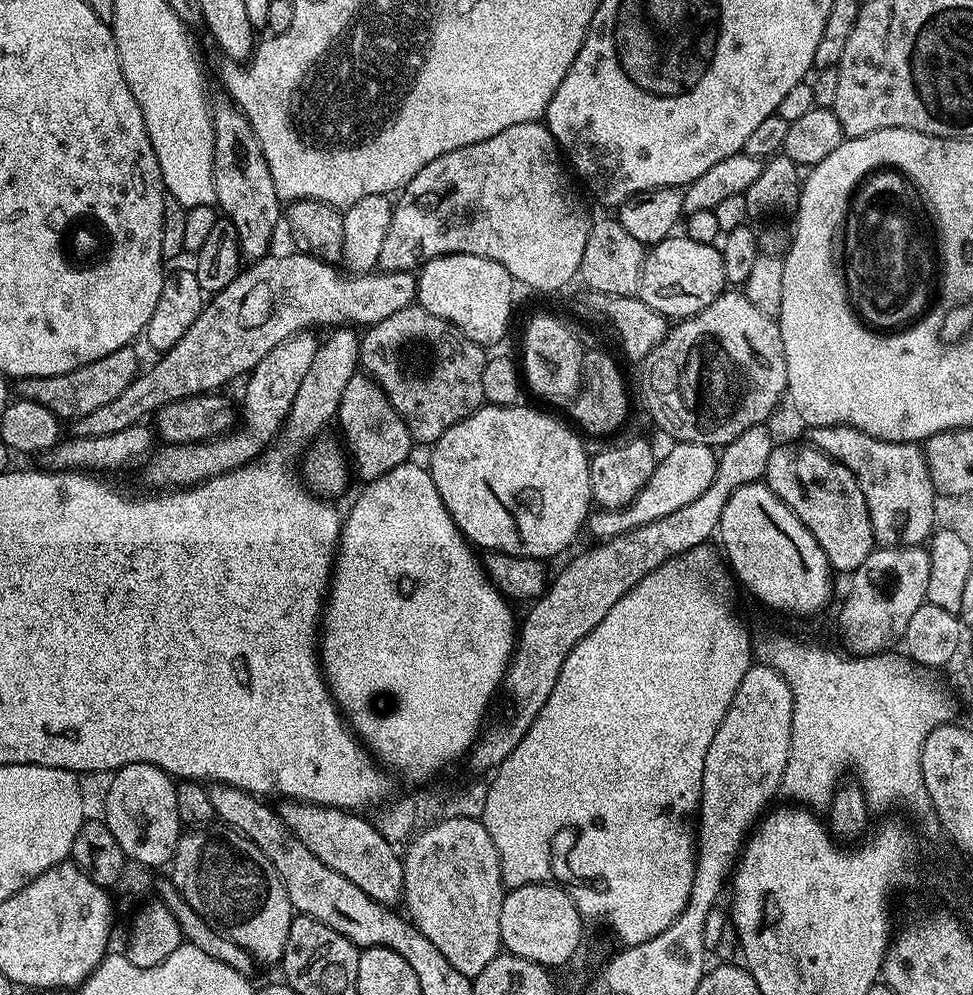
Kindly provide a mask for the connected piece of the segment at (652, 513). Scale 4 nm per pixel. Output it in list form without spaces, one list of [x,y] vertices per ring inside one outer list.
[[[676,442],[671,446],[673,448],[665,456],[661,455],[657,459],[656,468],[650,474],[646,486],[642,486],[642,490],[625,508],[600,510],[597,511],[597,516],[595,513],[591,517],[590,528],[592,524],[593,534],[600,536],[596,538],[622,535],[623,532],[640,527],[644,523],[664,518],[687,503],[694,502],[714,482],[718,456],[709,445]]]

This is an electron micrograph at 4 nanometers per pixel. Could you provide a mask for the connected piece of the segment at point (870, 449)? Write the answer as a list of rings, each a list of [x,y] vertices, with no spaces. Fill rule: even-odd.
[[[848,424],[814,428],[810,435],[815,447],[854,474],[862,490],[862,498],[866,498],[866,510],[870,514],[877,545],[885,548],[915,548],[931,537],[936,523],[934,508],[938,493],[932,485],[924,449],[919,443],[886,442]]]

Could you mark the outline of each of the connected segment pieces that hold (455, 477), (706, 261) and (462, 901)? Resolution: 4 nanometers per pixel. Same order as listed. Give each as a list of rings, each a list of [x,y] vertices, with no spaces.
[[[488,404],[480,407],[474,414],[462,418],[462,422],[450,426],[450,430],[446,430],[446,434],[442,434],[442,438],[438,438],[436,443],[431,445],[430,483],[435,486],[437,497],[452,516],[452,520],[459,526],[464,539],[475,545],[477,549],[505,552],[511,556],[528,556],[532,560],[544,562],[547,561],[547,556],[556,556],[559,552],[566,551],[575,542],[580,527],[583,524],[585,527],[589,519],[588,507],[593,507],[594,504],[590,486],[590,452],[584,449],[583,442],[579,440],[581,437],[567,423],[564,425],[562,421],[555,420],[554,417],[547,416],[546,413],[539,412],[536,408],[524,407],[503,408],[497,404]]]
[[[673,234],[647,249],[639,298],[666,318],[687,318],[706,310],[725,291],[722,254],[716,244],[694,242],[687,234]]]
[[[451,818],[419,834],[402,852],[403,907],[408,907],[412,923],[438,946],[450,966],[474,978],[502,952],[500,919],[506,889],[498,850],[481,819]]]

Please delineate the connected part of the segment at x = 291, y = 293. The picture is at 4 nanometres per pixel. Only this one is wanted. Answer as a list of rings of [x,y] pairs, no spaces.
[[[293,251],[292,256],[275,256],[269,254],[263,256],[261,260],[249,263],[241,272],[236,275],[234,282],[230,282],[230,286],[226,286],[221,292],[215,293],[205,303],[204,308],[198,314],[198,318],[194,322],[194,326],[190,326],[190,330],[186,330],[186,334],[182,334],[182,338],[178,338],[178,342],[174,342],[174,346],[169,352],[163,353],[159,357],[160,360],[153,368],[146,367],[139,373],[136,380],[118,398],[114,398],[112,402],[101,406],[92,414],[86,414],[84,417],[75,421],[74,429],[75,435],[78,436],[105,436],[106,434],[118,434],[118,430],[126,430],[126,426],[134,426],[141,423],[145,418],[151,417],[153,414],[159,412],[162,406],[166,406],[175,400],[181,400],[187,396],[202,396],[205,394],[215,393],[223,384],[231,382],[235,376],[243,377],[245,374],[251,373],[258,362],[267,360],[270,350],[274,350],[274,346],[278,346],[282,342],[286,342],[286,338],[296,335],[298,332],[315,329],[315,324],[332,324],[328,326],[357,326],[356,324],[364,324],[363,326],[371,326],[382,322],[382,318],[390,318],[390,314],[398,314],[398,310],[409,307],[416,300],[416,276],[411,271],[406,272],[390,272],[387,270],[373,270],[363,274],[345,274],[343,276],[339,271],[339,267],[326,263],[324,260],[319,260],[313,256],[305,256],[302,252]]]

